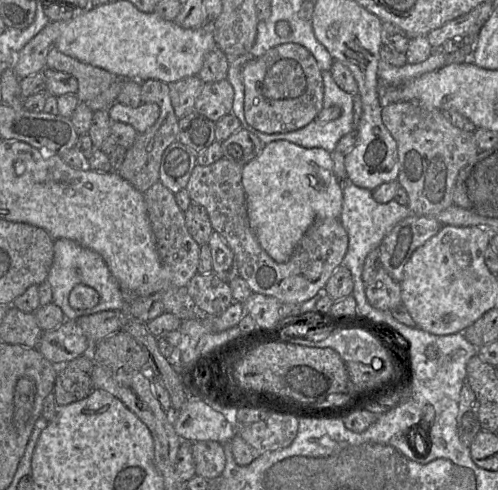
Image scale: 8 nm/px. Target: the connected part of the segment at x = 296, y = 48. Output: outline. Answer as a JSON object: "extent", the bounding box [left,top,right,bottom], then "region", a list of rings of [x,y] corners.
{"extent":[241,43,324,133],"region":[[[298,43],[277,45],[260,57],[246,62],[241,70],[244,84],[244,116],[253,128],[266,133],[286,133],[298,130],[313,121],[324,108],[322,69],[313,54]]]}

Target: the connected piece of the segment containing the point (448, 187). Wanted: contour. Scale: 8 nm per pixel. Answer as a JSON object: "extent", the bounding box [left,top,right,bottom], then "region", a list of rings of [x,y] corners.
{"extent":[382,101,480,216],"region":[[[410,101],[384,106],[382,120],[397,143],[397,180],[408,194],[407,207],[417,216],[435,216],[452,206],[453,191],[460,171],[480,151],[474,132],[455,127],[440,110],[427,109]]]}

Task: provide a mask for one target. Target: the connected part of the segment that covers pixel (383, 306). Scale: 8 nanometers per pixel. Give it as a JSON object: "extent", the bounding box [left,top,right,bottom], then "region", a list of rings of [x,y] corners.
{"extent":[365,266,402,311],"region":[[[382,266],[366,284],[365,293],[369,304],[381,311],[391,311],[402,304],[400,283],[392,279]]]}

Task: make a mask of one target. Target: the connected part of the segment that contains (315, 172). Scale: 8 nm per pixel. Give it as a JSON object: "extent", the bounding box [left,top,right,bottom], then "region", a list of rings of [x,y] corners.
{"extent":[242,140,342,263],"region":[[[285,140],[266,144],[257,157],[243,166],[242,184],[250,228],[277,263],[290,259],[306,230],[316,221],[340,219],[342,182],[334,173],[332,154],[323,148],[305,148]]]}

